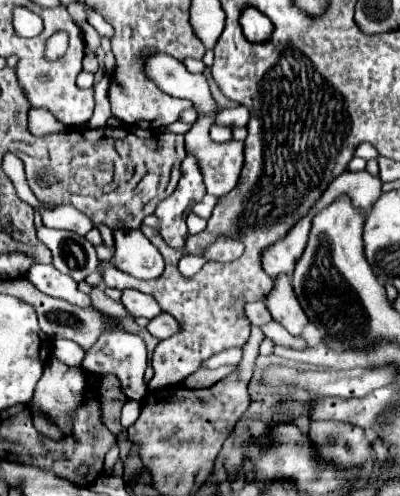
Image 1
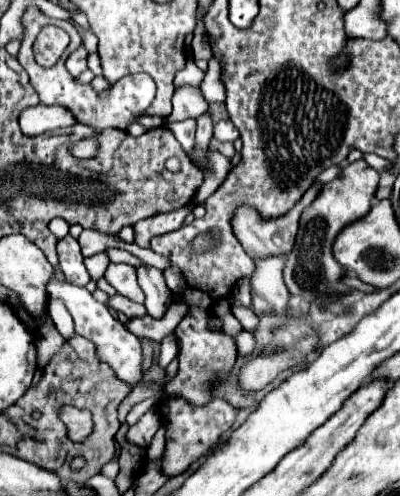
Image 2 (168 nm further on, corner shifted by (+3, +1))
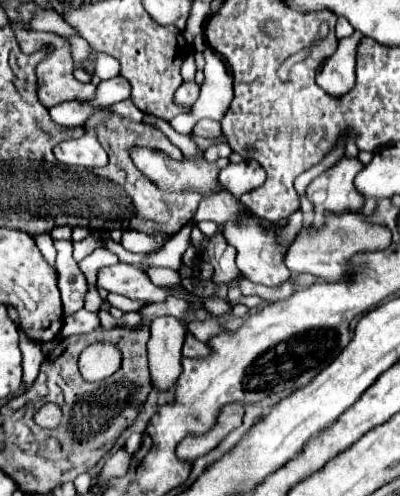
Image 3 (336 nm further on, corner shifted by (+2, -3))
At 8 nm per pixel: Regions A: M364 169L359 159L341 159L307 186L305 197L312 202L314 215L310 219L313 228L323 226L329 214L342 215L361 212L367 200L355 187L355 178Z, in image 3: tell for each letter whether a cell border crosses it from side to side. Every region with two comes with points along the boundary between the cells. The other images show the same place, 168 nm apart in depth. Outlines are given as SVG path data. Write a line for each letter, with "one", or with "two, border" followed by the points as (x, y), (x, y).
A: one

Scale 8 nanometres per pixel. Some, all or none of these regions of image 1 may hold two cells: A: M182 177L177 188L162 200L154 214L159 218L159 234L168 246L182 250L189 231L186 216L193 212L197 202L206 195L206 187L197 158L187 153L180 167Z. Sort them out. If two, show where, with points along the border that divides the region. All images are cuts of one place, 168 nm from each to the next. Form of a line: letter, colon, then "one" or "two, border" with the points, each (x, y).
A: one

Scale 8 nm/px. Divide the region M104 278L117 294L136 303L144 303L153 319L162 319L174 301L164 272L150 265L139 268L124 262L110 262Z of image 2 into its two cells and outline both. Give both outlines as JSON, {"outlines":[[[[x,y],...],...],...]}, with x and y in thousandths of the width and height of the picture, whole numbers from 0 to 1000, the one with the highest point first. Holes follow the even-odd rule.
{"outlines":[[[[275,528],[260,560],[293,593],[340,611],[360,611],[365,595],[345,571],[343,540],[310,528]]],[[[375,534],[343,540],[345,571],[365,601],[360,607],[368,633],[383,643],[405,643],[435,607],[423,579],[413,569],[410,548]]]]}

